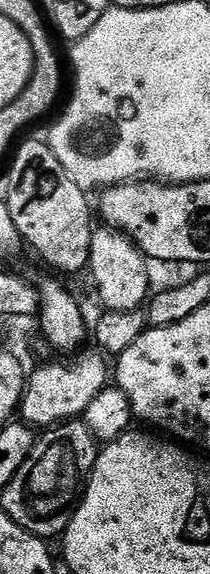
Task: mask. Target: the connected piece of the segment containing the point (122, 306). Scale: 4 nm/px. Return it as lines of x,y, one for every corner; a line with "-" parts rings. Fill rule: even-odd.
111,228
93,229
90,244
90,260
87,269
92,270
96,290
104,301
105,311
130,312
139,310
149,301
148,266
149,259
132,243
127,234

